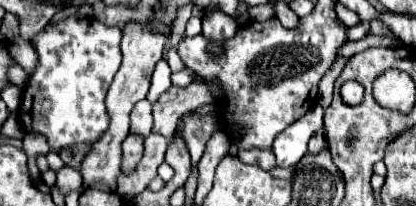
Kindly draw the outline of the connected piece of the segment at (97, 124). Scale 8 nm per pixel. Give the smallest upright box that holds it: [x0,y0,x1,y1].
[20,16,122,150]

